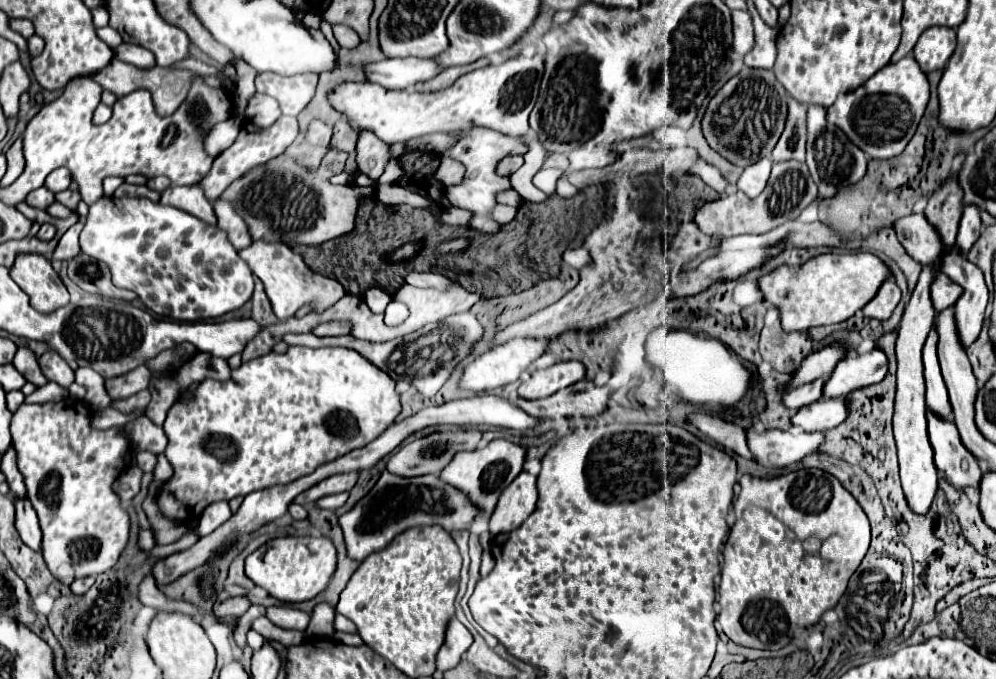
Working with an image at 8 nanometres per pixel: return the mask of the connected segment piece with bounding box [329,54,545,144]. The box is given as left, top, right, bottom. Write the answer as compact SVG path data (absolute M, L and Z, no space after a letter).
M515 56L503 64L489 64L461 76L453 86L439 92L421 94L415 90L387 90L379 84L341 84L331 96L335 110L347 116L349 126L375 132L383 142L407 142L433 132L457 132L471 126L485 126L507 136L523 136L529 132L529 114L535 106L539 84L543 78L545 56Z

